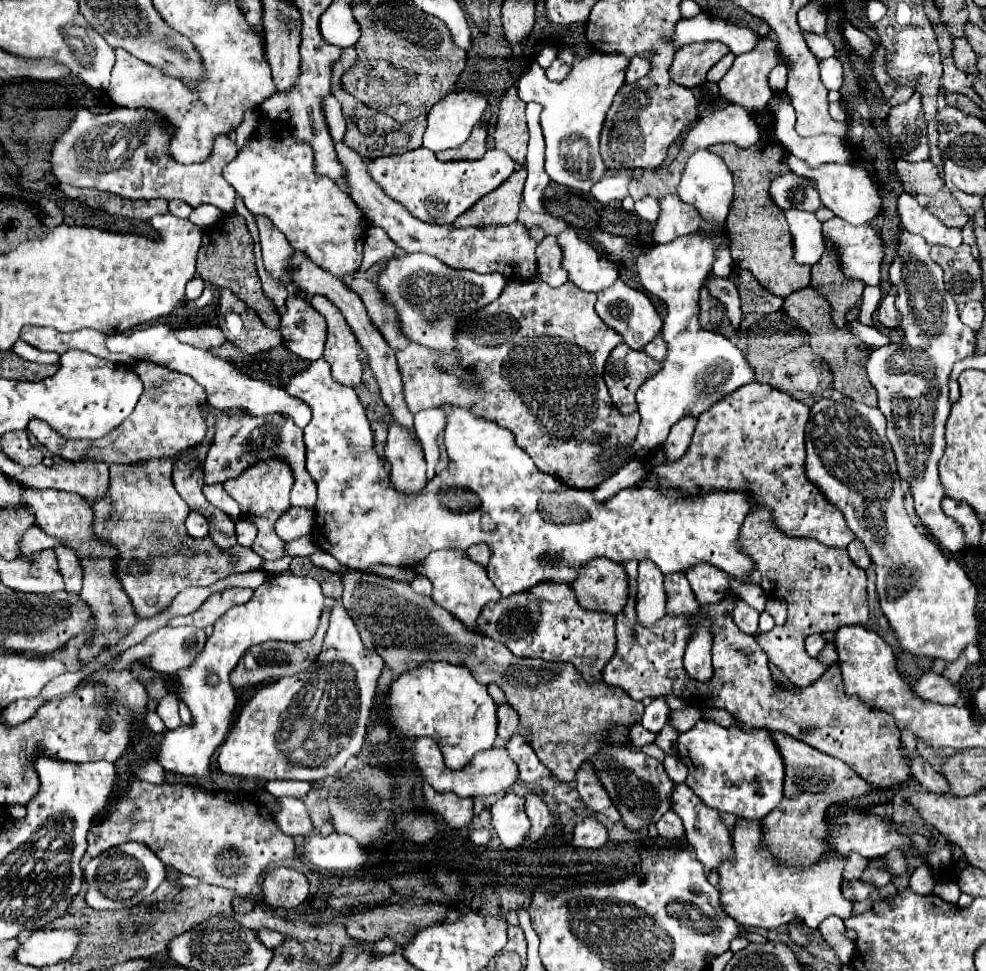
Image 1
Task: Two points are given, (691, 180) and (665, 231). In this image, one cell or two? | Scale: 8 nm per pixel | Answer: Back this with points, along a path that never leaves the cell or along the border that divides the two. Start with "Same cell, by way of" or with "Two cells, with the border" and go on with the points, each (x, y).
Two cells, with the border (677, 193), (680, 200), (694, 206), (699, 212), (700, 218), (713, 225), (715, 229)

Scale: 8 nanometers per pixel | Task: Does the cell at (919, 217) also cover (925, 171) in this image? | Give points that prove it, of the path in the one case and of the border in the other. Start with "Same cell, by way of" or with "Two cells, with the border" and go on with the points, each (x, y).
Two cells, with the border (903, 193), (908, 193), (916, 198), (924, 208), (927, 208), (934, 216), (937, 216), (941, 223), (949, 227), (962, 229)

